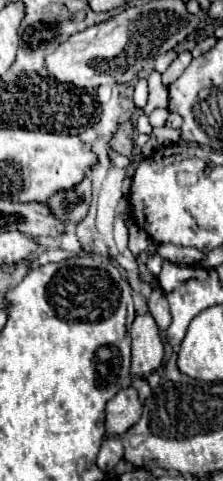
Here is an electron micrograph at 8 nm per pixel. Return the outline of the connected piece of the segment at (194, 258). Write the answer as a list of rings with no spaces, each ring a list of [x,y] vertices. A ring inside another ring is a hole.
[[[160,245],[158,255],[170,259],[176,265],[194,265],[204,261],[204,253],[194,247],[180,247],[180,245]]]

